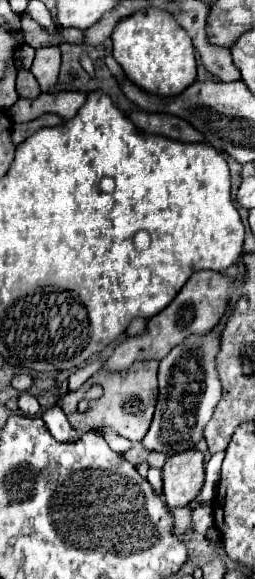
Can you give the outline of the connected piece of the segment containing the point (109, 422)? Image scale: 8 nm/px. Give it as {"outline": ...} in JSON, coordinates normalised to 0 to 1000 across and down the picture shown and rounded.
{"outline":[[[529,625],[506,639],[482,642],[380,642],[365,653],[365,663],[404,667],[404,684],[357,698],[357,705],[333,715],[302,712],[302,698],[325,687],[325,667],[294,677],[271,677],[247,691],[224,698],[310,746],[341,746],[349,739],[373,736],[435,736],[451,739],[475,753],[490,753],[514,763],[553,763],[561,753],[576,750],[576,739],[592,736],[600,712],[608,712],[608,694],[616,694],[616,625]]]}

